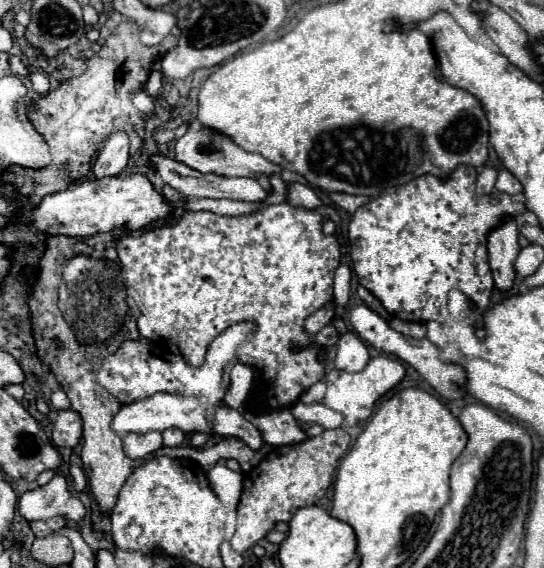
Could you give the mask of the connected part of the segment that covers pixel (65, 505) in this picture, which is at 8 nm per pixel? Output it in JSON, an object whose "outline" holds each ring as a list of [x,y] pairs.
{"outline":[[[54,476],[46,486],[24,492],[18,500],[20,514],[30,520],[48,520],[52,516],[66,516],[70,520],[82,520],[84,504],[68,492],[66,480]]]}

